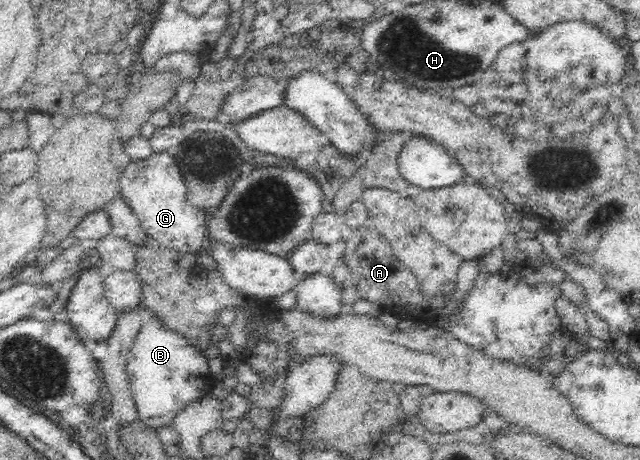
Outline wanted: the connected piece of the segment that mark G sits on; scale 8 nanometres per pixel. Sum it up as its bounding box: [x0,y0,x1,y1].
[119,151,208,253]

